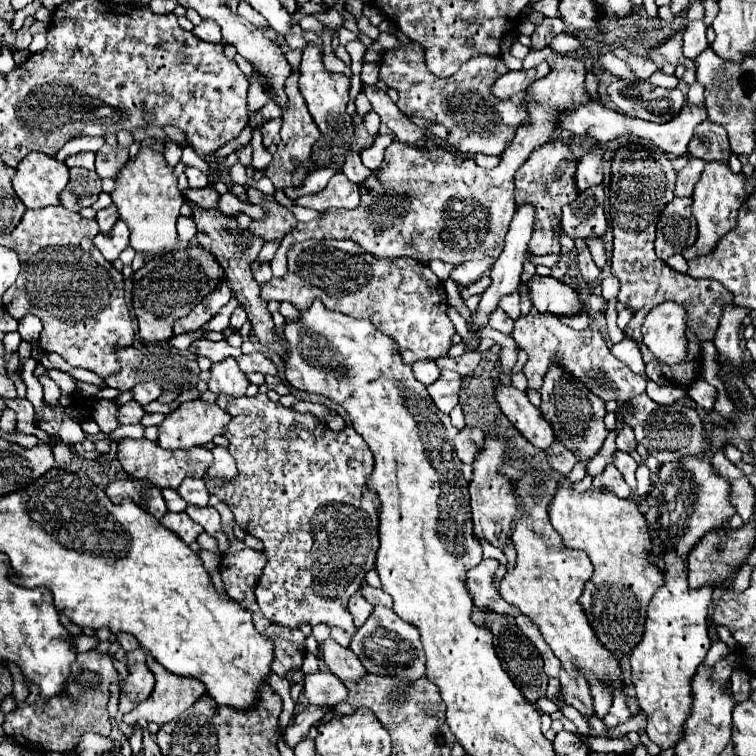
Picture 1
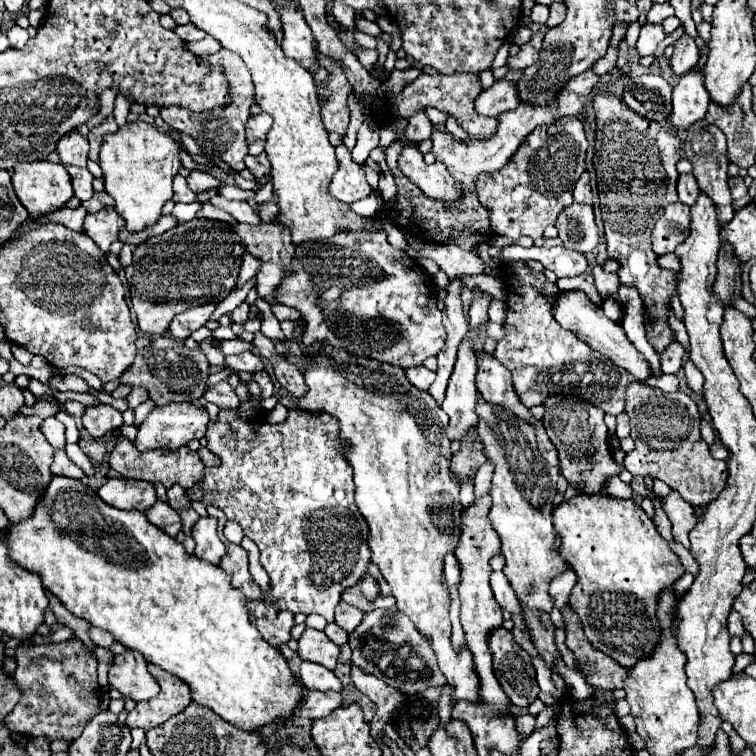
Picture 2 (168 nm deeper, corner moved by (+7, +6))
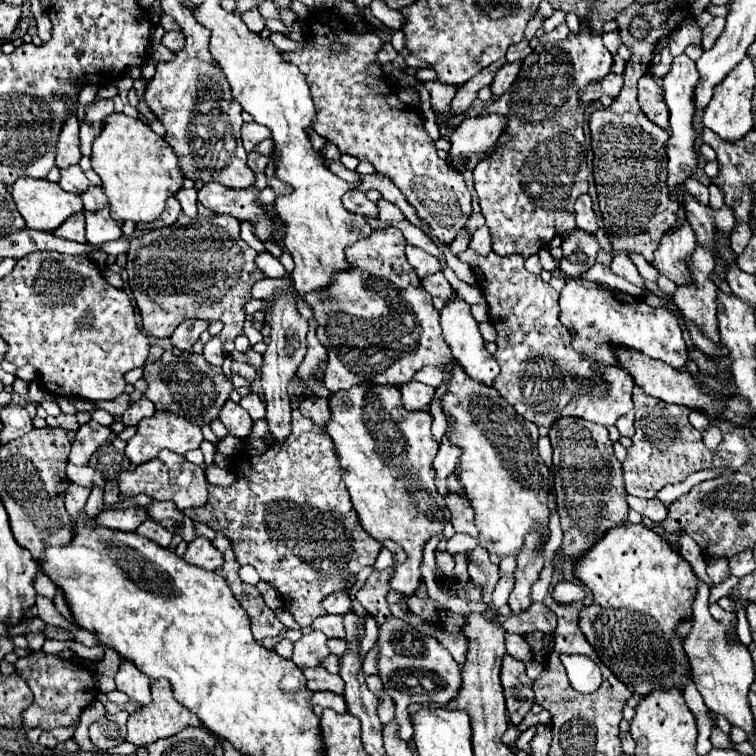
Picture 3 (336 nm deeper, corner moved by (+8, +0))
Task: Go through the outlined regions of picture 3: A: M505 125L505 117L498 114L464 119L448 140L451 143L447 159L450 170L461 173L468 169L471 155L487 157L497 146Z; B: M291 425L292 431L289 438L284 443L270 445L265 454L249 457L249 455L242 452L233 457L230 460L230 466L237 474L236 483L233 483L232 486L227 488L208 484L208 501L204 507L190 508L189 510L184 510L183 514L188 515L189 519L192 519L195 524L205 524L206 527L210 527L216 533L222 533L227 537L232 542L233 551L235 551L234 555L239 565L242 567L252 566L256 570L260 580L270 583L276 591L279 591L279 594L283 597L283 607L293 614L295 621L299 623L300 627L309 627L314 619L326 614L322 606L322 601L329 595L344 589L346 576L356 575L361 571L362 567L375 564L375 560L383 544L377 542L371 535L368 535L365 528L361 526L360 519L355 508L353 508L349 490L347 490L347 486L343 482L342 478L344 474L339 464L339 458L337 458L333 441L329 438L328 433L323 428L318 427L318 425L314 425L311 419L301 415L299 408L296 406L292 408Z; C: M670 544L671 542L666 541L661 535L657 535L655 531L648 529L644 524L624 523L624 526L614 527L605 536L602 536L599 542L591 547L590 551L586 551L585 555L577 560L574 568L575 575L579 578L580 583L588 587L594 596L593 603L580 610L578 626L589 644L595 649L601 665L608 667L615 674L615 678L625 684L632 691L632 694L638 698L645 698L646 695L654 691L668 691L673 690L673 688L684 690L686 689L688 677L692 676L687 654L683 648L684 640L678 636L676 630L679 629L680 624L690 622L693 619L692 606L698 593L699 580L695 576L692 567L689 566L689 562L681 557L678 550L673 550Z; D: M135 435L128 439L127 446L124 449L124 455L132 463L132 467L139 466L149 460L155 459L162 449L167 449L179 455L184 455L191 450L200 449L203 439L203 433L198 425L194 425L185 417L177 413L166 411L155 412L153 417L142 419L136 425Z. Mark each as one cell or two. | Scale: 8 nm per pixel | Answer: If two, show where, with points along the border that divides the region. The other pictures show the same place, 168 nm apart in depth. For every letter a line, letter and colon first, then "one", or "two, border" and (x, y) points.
A: one
B: one
C: one
D: one

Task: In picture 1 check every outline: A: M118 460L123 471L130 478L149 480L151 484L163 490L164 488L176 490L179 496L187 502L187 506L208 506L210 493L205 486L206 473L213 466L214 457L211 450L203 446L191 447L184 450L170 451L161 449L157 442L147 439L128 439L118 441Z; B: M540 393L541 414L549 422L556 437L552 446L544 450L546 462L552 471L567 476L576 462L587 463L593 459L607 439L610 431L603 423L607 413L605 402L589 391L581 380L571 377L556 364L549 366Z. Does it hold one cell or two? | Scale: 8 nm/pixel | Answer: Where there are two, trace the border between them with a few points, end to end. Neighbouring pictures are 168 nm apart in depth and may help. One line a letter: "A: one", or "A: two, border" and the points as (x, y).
A: two, border (204, 479), (187, 476), (178, 485), (176, 490)
B: two, border (556, 440), (570, 450), (577, 461)

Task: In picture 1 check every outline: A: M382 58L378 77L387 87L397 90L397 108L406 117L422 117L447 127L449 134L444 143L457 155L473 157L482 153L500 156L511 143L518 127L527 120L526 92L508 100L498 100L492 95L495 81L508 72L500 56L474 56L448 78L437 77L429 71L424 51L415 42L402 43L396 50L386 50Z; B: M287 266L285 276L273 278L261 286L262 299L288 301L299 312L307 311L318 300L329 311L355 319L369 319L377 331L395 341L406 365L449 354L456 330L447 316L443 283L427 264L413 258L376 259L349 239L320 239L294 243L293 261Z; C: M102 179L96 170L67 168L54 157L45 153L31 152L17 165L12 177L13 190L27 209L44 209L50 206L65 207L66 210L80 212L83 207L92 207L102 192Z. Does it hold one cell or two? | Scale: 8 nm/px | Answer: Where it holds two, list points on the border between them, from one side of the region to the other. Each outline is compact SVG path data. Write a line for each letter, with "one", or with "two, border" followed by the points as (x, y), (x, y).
A: one
B: one
C: two, border (70, 168), (68, 182), (59, 197), (60, 203)

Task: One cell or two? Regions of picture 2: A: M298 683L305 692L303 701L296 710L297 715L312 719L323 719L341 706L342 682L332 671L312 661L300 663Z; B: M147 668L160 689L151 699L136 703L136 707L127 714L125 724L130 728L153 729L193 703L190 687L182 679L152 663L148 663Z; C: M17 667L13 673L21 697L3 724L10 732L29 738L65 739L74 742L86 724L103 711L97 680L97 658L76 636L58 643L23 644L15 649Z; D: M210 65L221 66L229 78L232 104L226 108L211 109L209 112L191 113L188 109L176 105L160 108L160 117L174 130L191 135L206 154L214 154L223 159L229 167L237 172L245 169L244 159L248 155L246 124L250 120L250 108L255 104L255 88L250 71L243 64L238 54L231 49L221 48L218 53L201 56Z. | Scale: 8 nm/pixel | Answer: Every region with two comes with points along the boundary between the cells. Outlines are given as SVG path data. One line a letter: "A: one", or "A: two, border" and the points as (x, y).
A: two, border (305, 690), (337, 691), (340, 694)
B: one
C: one
D: one

